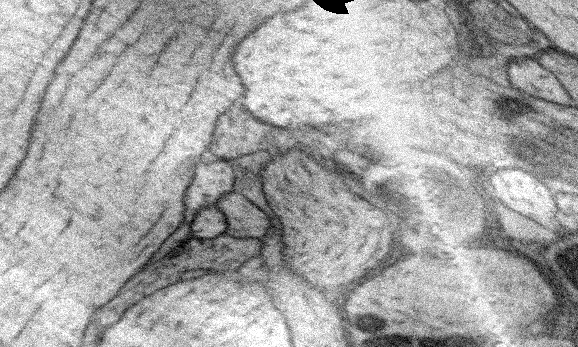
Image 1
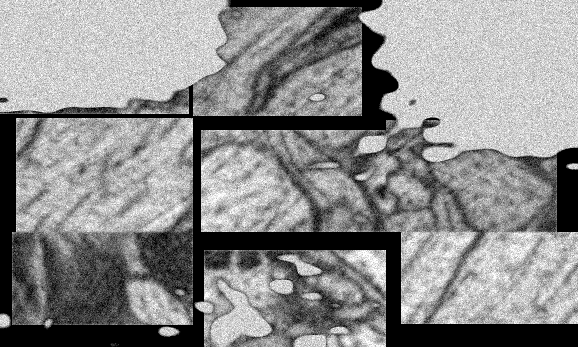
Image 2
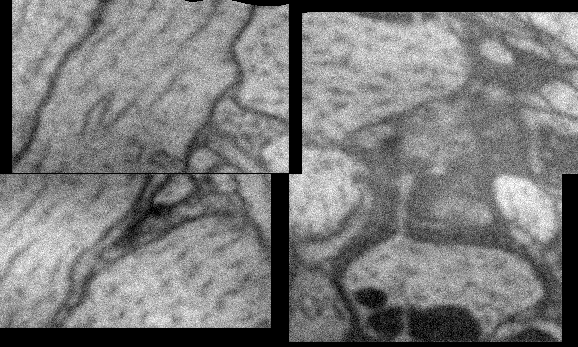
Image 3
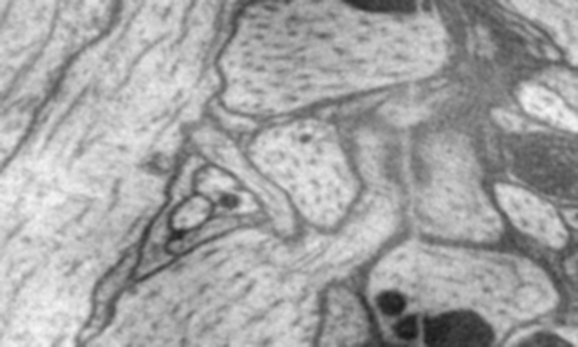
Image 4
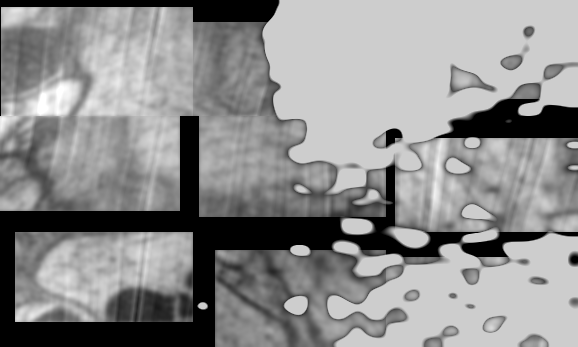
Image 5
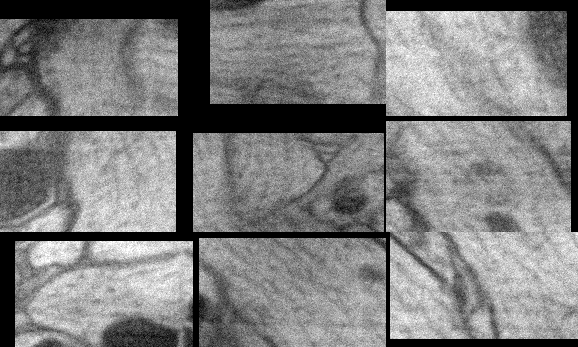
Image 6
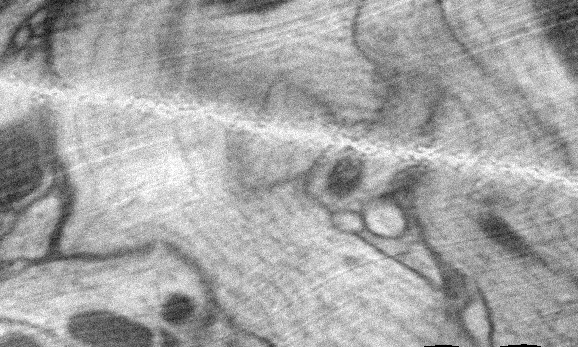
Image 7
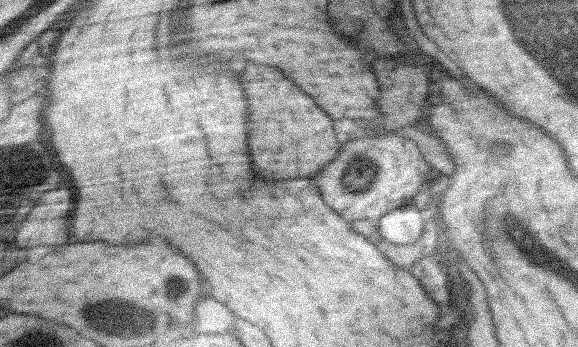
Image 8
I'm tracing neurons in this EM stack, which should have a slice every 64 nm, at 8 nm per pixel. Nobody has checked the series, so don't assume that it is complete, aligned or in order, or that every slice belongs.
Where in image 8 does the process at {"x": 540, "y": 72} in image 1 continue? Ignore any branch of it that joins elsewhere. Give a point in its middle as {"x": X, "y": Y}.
{"x": 20, "y": 126}

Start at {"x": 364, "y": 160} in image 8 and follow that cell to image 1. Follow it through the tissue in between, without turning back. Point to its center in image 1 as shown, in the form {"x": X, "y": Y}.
{"x": 244, "y": 221}

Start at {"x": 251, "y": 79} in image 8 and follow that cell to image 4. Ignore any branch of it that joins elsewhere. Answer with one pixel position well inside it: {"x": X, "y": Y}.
{"x": 306, "y": 158}

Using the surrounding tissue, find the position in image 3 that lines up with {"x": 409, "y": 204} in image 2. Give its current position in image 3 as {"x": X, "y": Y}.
{"x": 214, "y": 185}

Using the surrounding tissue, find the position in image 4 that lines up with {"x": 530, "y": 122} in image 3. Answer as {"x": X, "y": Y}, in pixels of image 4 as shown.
{"x": 494, "y": 119}

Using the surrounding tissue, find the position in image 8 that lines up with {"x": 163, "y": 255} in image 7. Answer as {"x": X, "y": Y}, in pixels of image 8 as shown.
{"x": 162, "y": 244}

